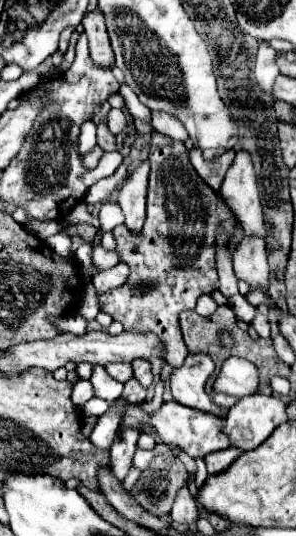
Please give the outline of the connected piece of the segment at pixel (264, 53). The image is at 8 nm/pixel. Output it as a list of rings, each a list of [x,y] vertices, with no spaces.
[[[265,43],[259,45],[257,59],[255,59],[255,79],[263,93],[271,93],[275,77],[279,75],[279,69],[275,65],[275,55],[277,55],[277,51],[271,49],[269,45],[265,45]]]

